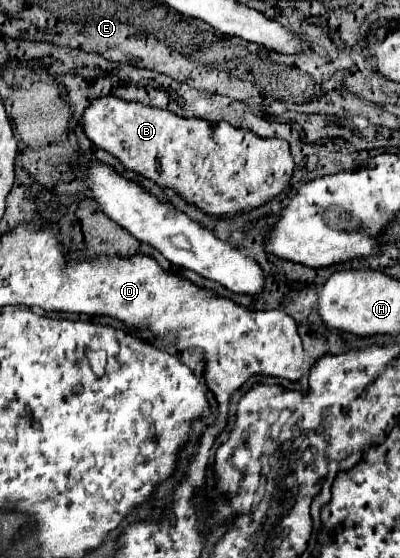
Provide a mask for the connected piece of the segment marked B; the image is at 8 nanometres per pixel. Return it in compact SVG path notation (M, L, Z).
M118 97L92 101L84 111L84 133L96 147L120 159L126 169L154 181L158 187L174 189L186 203L200 207L212 217L236 217L242 211L252 211L272 201L288 187L294 171L290 147L284 139L262 139L256 133L232 127L226 121L212 125L204 119L184 119L176 113L134 101L122 101Z

